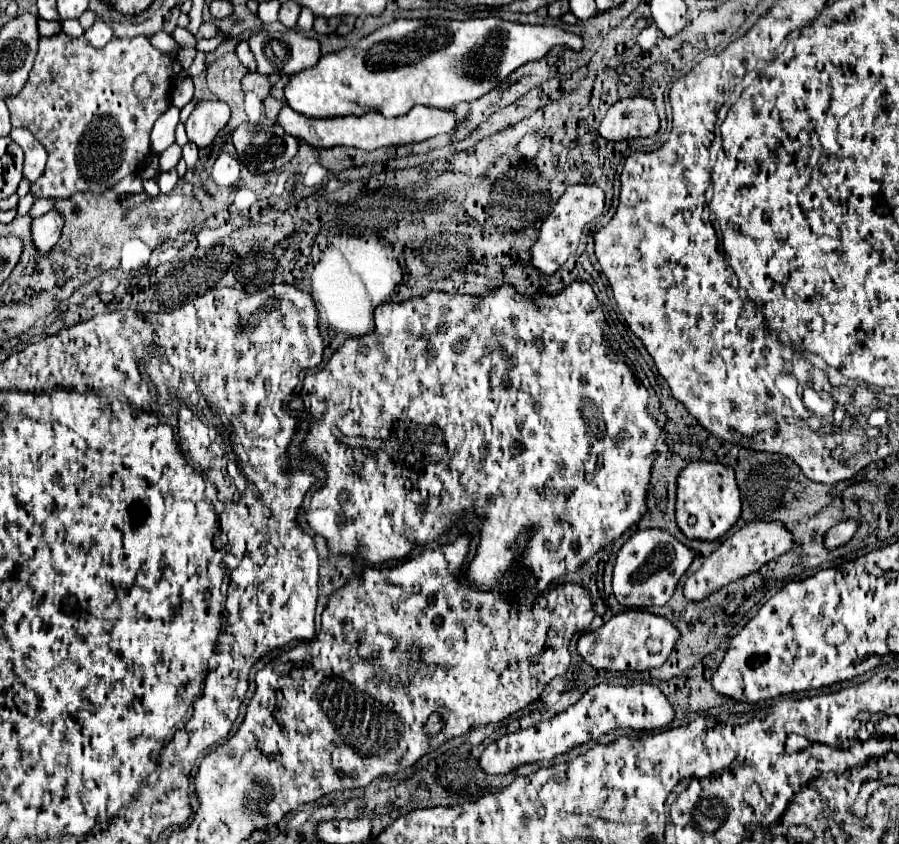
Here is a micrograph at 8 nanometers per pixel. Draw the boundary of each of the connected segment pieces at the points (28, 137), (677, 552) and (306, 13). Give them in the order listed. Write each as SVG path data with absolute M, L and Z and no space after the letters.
M12 129L10 137L24 151L24 177L28 181L36 181L44 173L44 165L46 165L44 147L28 129Z
M642 529L618 551L614 567L614 595L624 607L662 607L674 593L680 577L692 565L696 553L660 529Z
M302 9L300 19L298 19L298 31L308 33L312 31L312 27L314 27L314 13L310 9Z

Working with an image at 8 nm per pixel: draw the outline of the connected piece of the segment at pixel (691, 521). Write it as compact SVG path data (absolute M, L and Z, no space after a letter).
M696 461L688 463L678 475L676 489L676 523L688 539L716 541L740 519L742 501L736 475L728 465Z

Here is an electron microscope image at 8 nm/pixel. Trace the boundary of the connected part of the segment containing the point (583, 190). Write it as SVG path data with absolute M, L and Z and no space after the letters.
M572 185L566 189L566 193L558 199L558 203L552 207L550 215L540 227L538 241L532 247L532 263L546 275L554 275L570 255L576 253L580 239L584 235L584 229L590 221L602 215L606 197L604 191L598 185Z

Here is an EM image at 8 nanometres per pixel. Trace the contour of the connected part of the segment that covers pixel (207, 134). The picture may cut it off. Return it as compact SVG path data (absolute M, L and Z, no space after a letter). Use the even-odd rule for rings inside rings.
M200 101L188 117L188 121L184 123L188 139L200 149L210 147L216 135L226 127L228 119L230 109L222 101Z

